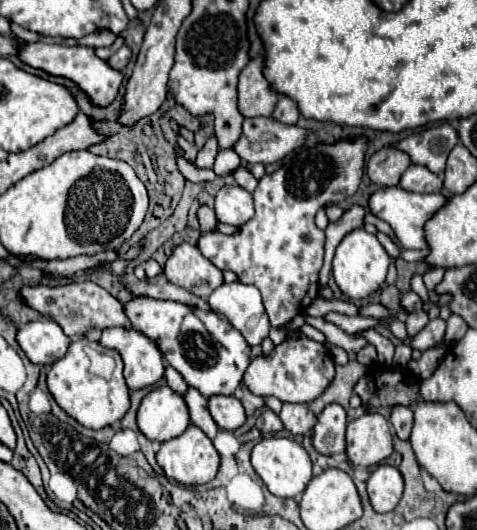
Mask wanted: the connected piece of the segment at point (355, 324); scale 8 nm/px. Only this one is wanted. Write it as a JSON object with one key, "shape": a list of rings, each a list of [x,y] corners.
{"shape":[[[329,312],[325,316],[325,320],[342,328],[346,334],[358,334],[360,330],[374,328],[378,325],[378,320],[374,320],[374,318],[362,318],[362,315],[347,316],[337,312]]]}

